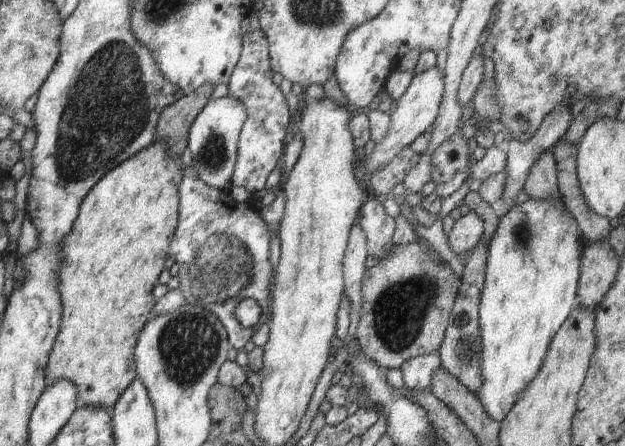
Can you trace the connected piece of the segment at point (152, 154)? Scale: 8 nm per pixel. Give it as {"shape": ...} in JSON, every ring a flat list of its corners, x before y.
{"shape":[[156,139,144,150,137,152,128,160,116,165,89,190,89,193,81,202,72,230,62,240,62,261,65,262,58,268,58,292,62,301,62,316,59,333,49,354,46,383,52,384,55,380,60,380,61,378,72,381,78,389,80,405,103,406,106,410,109,410,113,407,113,404,116,404,117,399,126,390,126,387,137,378,134,364,134,347,136,346,139,332,152,317,151,313,156,304,155,298,153,298,153,288,158,284,159,274,165,267,170,243,177,227,179,209,178,191,181,182,182,168,179,161,175,161,168,154,168,145,163,140]]}

